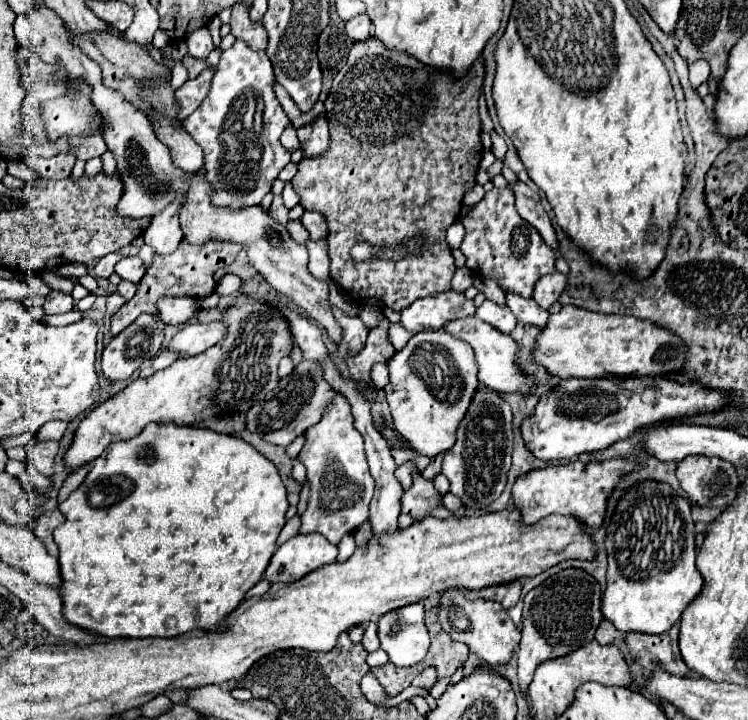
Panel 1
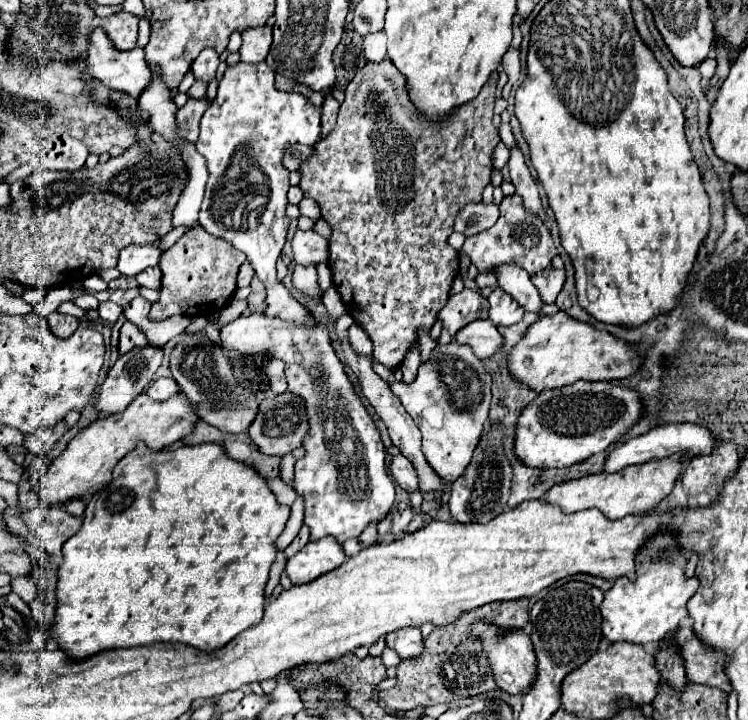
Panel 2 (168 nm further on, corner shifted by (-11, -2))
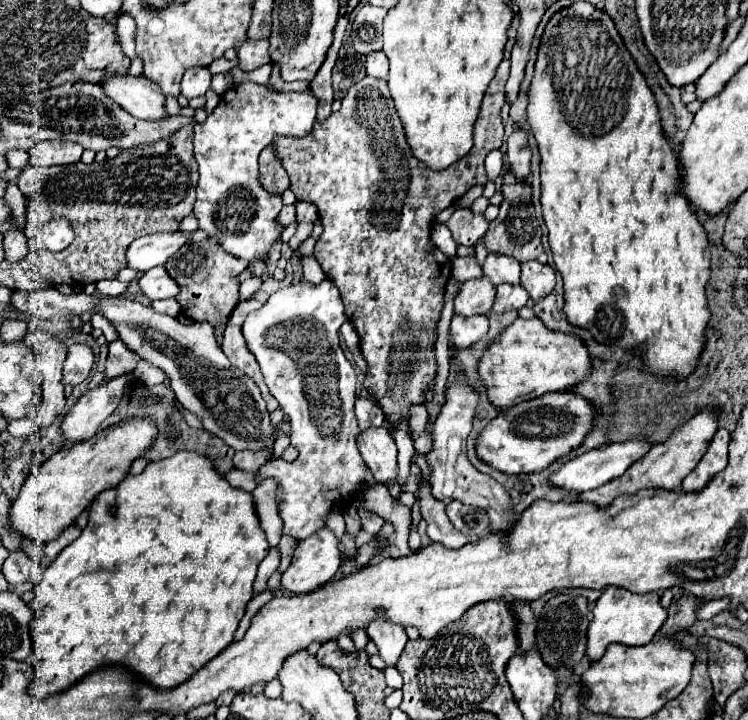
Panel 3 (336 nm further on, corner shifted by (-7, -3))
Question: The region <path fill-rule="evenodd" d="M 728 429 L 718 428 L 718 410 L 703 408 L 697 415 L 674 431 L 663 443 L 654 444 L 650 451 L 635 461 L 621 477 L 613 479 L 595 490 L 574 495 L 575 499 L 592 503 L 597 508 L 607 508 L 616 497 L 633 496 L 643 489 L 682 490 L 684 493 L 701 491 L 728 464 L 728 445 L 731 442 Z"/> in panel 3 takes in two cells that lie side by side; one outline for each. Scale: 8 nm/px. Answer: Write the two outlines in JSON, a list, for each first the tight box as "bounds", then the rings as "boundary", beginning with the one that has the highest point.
[{"bounds":[574,408,718,508],"boundary":[[[703,408],[697,415],[688,419],[678,431],[674,431],[669,439],[663,443],[654,444],[650,451],[635,461],[621,477],[613,479],[595,490],[576,494],[574,497],[580,501],[592,503],[597,508],[607,508],[616,497],[633,496],[643,489],[679,490],[683,479],[695,468],[702,455],[707,452],[709,440],[715,436],[717,428],[718,410],[716,408]]]},{"bounds":[680,428,731,493],"boundary":[[[717,428],[715,436],[709,440],[707,452],[702,455],[695,468],[681,482],[680,490],[684,493],[701,491],[728,464],[728,445],[731,442],[728,429]]]}]

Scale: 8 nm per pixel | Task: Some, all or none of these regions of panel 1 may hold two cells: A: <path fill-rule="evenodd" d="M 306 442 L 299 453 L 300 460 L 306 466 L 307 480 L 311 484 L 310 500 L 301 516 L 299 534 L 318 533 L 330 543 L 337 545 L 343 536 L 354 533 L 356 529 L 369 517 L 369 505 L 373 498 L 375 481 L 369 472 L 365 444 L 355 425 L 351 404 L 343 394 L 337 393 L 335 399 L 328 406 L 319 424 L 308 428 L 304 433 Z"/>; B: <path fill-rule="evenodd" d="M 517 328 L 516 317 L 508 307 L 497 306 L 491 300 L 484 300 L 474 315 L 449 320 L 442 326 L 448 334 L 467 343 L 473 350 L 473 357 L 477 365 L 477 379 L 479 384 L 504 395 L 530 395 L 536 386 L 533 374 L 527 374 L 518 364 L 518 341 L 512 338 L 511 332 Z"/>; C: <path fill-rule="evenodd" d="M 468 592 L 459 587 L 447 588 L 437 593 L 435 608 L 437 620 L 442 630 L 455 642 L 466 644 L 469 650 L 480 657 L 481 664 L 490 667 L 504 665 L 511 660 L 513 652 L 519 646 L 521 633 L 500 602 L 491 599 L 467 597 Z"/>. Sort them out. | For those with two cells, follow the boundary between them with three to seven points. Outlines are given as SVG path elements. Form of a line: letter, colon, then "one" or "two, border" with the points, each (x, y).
A: one
B: two, border (473, 316), (489, 323), (496, 330), (510, 335)
C: one

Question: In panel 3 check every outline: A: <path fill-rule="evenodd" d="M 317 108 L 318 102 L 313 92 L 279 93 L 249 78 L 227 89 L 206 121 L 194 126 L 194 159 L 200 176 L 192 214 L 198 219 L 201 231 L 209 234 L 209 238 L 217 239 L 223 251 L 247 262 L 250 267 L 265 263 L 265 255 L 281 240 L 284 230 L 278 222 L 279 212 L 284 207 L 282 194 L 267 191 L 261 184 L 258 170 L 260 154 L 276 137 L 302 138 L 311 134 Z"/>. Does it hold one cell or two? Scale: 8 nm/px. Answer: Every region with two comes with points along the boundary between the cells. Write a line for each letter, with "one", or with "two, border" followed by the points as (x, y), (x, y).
A: one

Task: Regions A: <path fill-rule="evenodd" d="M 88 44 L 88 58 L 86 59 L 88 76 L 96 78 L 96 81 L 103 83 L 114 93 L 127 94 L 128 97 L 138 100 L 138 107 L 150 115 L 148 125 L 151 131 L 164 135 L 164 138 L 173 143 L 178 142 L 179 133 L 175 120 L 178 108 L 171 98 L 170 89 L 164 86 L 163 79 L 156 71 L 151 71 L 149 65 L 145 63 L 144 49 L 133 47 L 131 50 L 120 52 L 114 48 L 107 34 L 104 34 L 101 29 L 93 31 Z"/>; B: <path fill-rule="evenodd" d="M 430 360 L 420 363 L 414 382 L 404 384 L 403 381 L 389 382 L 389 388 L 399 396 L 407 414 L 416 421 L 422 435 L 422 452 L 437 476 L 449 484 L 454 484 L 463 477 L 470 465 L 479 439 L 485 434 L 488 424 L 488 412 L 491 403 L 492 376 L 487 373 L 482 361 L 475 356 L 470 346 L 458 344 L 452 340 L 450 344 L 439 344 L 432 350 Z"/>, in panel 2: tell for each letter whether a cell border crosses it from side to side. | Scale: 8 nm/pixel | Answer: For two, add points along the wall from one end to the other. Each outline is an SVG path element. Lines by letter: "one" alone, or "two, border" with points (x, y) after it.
A: two, border (153, 71), (153, 78), (149, 82), (149, 86), (141, 93), (138, 99)
B: one

